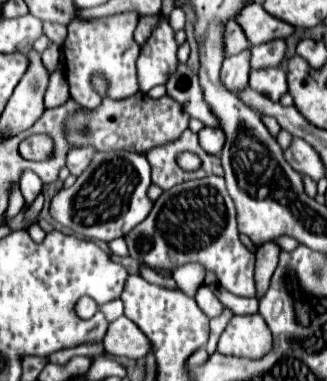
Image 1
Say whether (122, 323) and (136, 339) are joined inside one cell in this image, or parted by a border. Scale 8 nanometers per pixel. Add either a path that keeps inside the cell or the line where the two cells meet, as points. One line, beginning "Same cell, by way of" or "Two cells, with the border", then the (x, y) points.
Same cell, by way of (130, 326)

